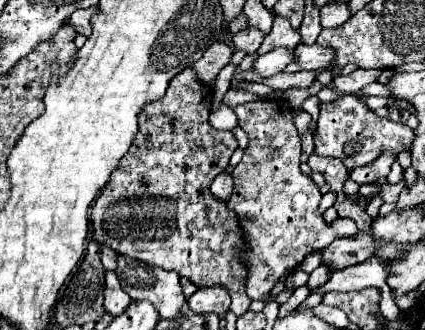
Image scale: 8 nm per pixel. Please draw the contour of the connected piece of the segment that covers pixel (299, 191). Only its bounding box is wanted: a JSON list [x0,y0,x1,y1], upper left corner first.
[227,98,357,300]

